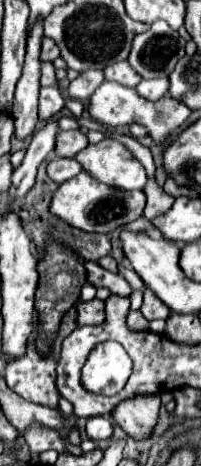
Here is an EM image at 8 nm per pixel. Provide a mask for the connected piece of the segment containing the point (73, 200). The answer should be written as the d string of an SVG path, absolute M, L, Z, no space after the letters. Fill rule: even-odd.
M81 172L73 180L63 182L51 202L51 212L69 226L101 234L107 234L127 222L137 220L143 214L143 208L145 208L145 194L141 190L125 192L119 188L111 188L107 184L101 184L97 178L91 178L87 172Z

